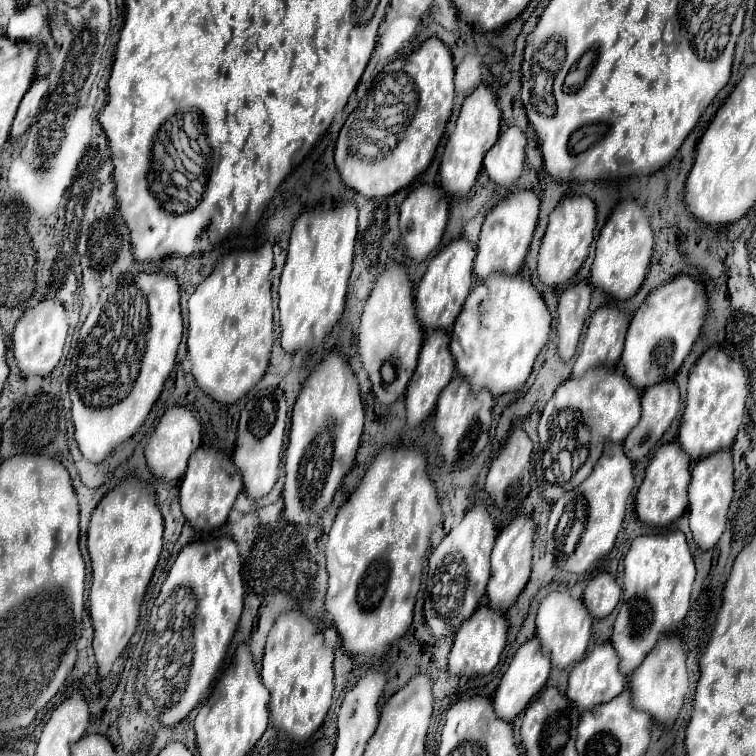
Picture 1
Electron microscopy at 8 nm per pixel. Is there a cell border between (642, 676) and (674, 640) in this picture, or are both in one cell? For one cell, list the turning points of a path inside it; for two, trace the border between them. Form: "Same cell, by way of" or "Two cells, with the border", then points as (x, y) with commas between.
Same cell, by way of (660, 658)

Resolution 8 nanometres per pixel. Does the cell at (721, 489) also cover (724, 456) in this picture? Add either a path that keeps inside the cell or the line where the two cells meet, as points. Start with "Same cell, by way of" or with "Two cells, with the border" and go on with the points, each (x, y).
Same cell, by way of (727, 473)

